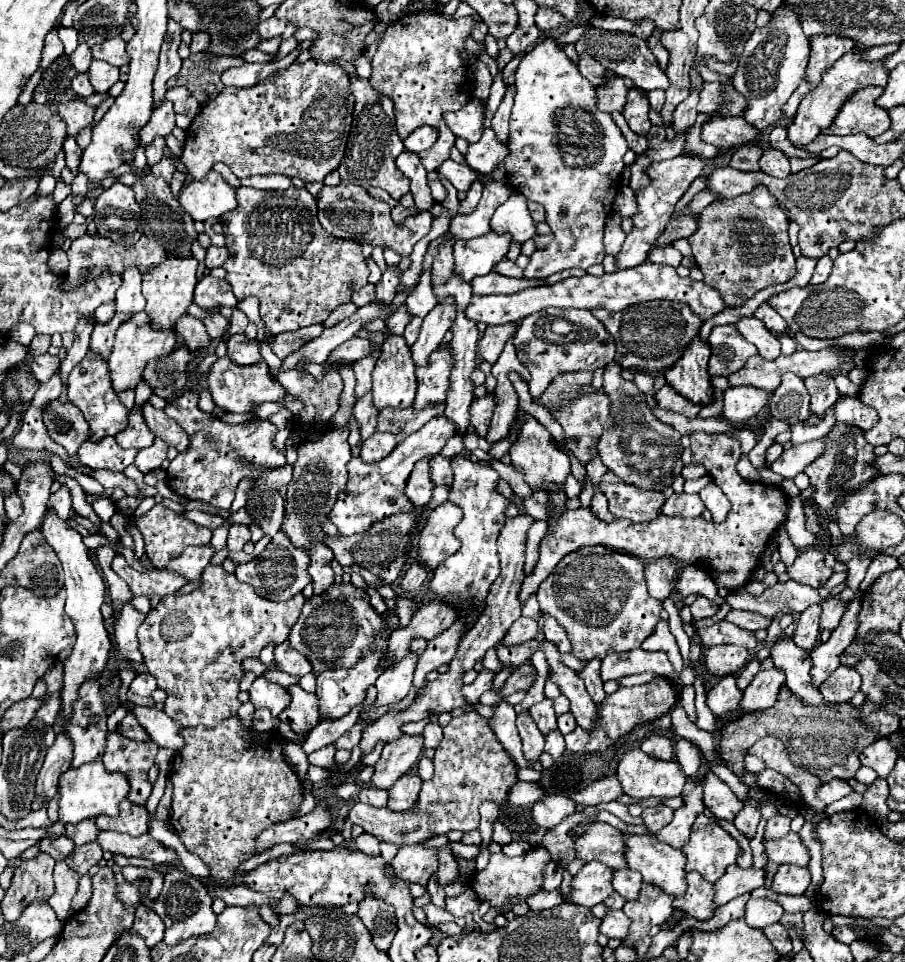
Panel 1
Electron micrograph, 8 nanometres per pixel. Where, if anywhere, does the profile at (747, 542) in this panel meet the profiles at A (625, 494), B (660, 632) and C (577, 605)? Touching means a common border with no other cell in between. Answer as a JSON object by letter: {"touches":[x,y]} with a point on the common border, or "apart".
{"A":{"touches":[638,523]},"B":"apart","C":{"touches":[591,545]}}

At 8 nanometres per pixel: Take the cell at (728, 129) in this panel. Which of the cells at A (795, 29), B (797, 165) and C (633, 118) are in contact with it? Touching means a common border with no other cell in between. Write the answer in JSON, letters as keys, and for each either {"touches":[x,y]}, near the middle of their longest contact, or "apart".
{"A":{"touches":[749,124]},"B":"apart","C":"apart"}

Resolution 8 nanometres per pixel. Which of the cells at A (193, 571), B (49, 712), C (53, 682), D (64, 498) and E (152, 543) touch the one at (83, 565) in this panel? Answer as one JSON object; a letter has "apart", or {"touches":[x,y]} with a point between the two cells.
{"A":"apart","B":{"touches":[59,702]},"C":{"touches":[62,677]},"D":{"touches":[57,513]},"E":"apart"}

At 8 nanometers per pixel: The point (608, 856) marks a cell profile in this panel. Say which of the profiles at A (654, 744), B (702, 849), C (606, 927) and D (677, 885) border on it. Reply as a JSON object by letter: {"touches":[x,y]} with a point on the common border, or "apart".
{"A":"apart","B":"apart","C":"apart","D":{"touches":[626,850]}}

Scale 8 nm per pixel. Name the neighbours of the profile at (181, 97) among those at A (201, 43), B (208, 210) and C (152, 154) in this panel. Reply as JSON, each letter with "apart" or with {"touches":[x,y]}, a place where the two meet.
{"A":"apart","B":"apart","C":"apart"}

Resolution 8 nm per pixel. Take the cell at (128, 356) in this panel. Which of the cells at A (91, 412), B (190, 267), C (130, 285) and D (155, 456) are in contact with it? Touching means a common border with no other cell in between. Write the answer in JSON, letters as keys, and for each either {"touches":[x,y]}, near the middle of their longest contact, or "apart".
{"A":{"touches":[110,379]},"B":{"touches":[155,328]},"C":{"touches":[137,312]},"D":"apart"}

